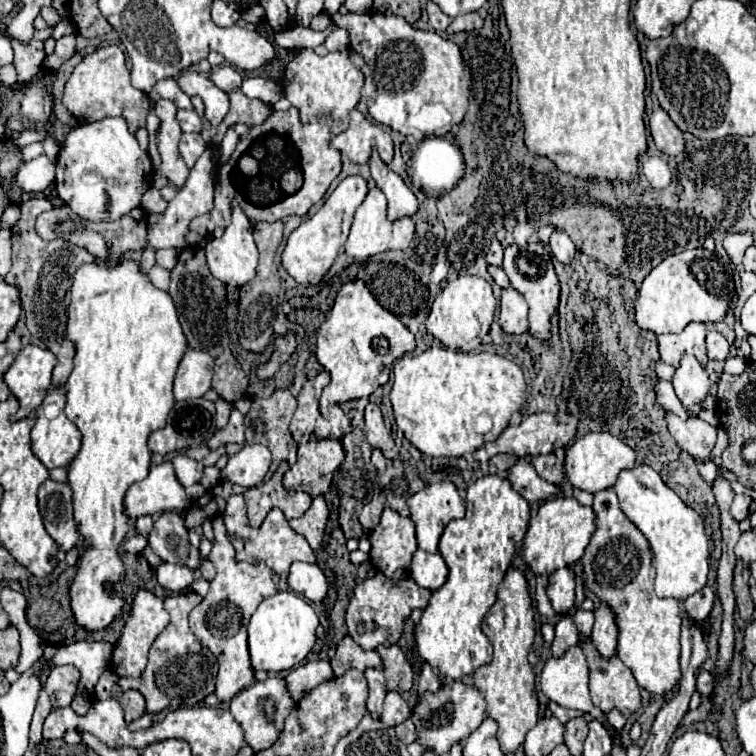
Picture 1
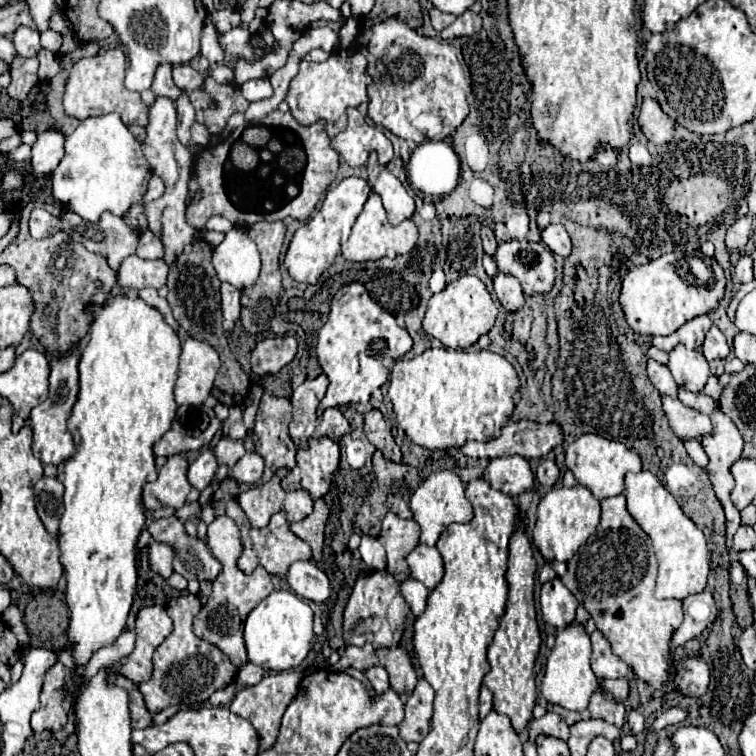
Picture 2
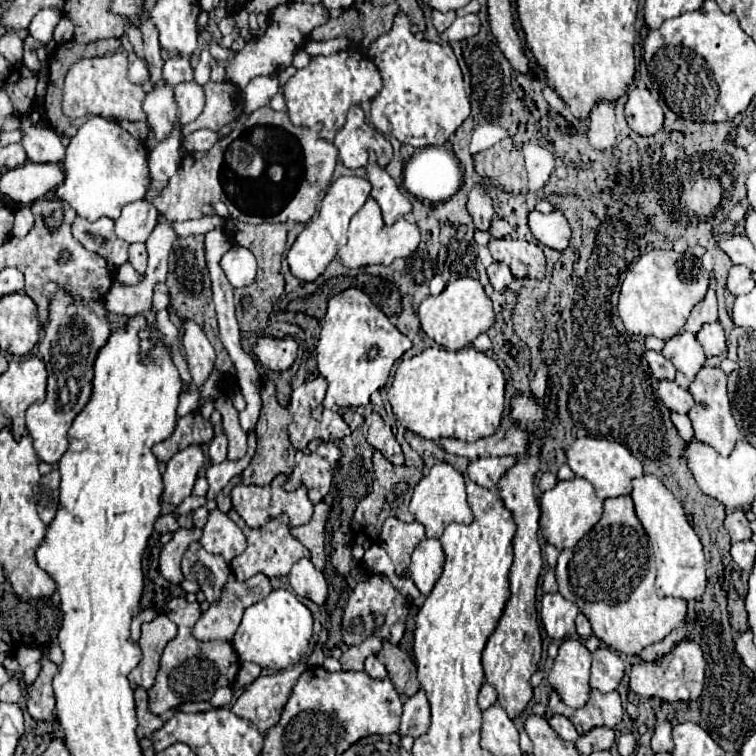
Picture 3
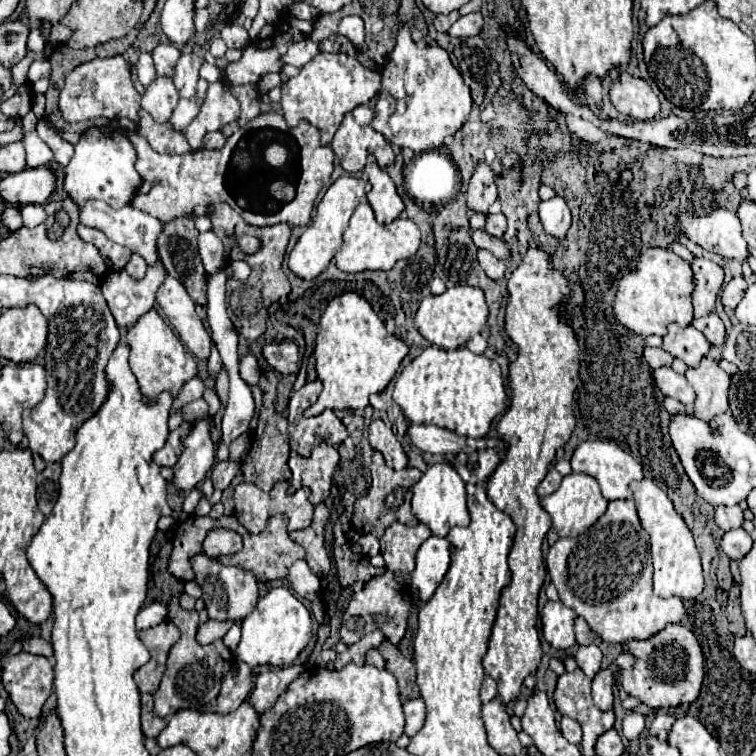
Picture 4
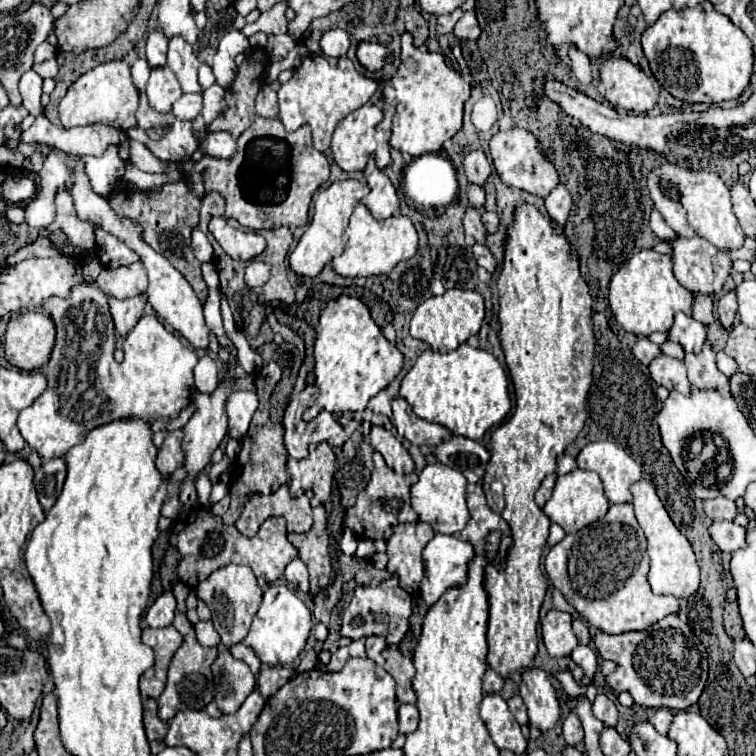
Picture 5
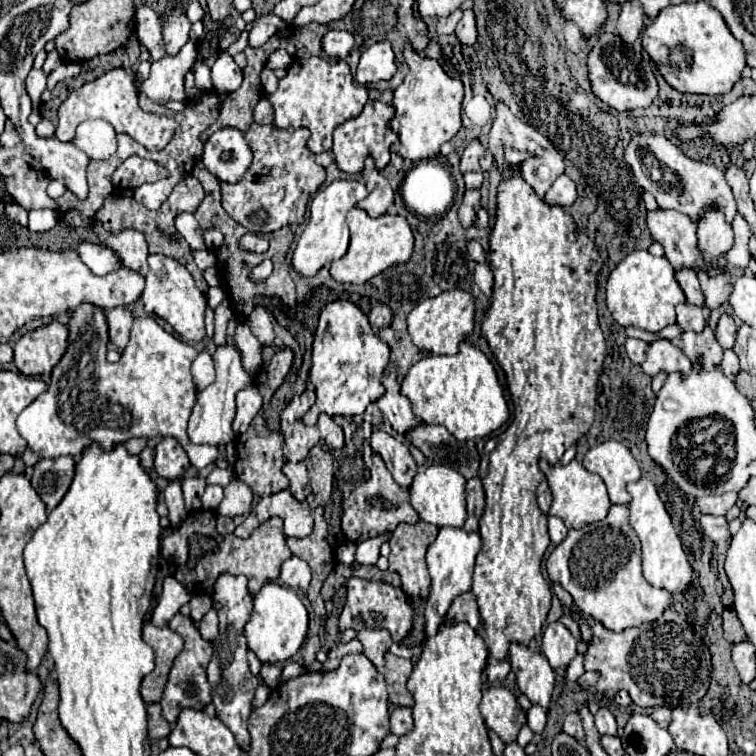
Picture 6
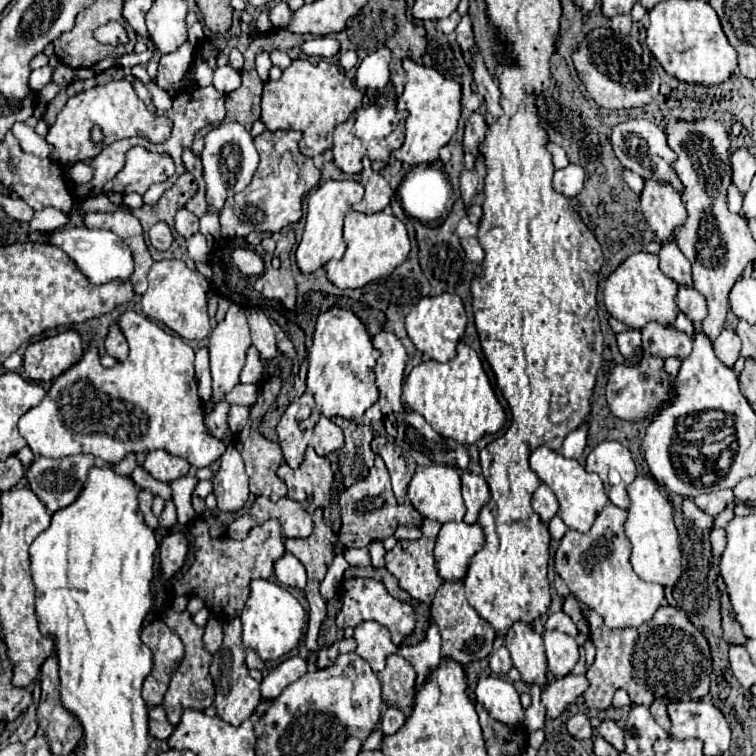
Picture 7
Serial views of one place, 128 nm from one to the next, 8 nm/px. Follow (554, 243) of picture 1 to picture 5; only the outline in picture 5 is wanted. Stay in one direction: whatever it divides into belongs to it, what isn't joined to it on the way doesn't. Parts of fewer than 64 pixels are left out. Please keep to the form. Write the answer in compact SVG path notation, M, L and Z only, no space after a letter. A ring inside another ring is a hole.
M558 184L544 200L544 206L550 214L550 218L556 222L556 224L564 224L566 218L568 218L568 212L572 208L572 196L568 192L568 188L564 184Z

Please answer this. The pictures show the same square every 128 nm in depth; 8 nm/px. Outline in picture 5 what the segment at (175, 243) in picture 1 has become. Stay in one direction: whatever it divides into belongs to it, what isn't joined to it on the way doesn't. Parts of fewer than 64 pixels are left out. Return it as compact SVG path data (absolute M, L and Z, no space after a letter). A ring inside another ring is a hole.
M142 262L120 268L104 268L98 276L98 286L108 298L132 298L140 296L148 288L148 276Z

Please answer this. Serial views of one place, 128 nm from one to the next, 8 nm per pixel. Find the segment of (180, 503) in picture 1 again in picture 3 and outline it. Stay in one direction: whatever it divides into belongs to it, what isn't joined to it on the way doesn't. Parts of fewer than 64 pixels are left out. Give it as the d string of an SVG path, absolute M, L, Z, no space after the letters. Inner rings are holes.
M192 444L170 458L164 472L164 494L162 500L178 506L186 496L190 496L196 476L206 464L206 454L202 444Z

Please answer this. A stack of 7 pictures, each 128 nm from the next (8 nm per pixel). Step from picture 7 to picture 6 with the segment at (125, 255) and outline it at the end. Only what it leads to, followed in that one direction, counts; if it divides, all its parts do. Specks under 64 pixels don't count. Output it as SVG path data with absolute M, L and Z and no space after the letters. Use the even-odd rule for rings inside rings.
M80 242L76 248L78 256L82 258L82 262L96 274L96 276L104 276L108 272L120 270L122 268L122 260L120 256L116 256L116 252L112 248L108 248L106 244L100 242Z

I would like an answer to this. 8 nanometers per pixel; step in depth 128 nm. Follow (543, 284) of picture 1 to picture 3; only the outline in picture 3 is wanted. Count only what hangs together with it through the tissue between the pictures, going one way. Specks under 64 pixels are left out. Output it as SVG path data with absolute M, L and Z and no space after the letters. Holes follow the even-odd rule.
M490 238L488 248L496 262L504 262L514 276L544 278L544 254L538 244L512 238Z

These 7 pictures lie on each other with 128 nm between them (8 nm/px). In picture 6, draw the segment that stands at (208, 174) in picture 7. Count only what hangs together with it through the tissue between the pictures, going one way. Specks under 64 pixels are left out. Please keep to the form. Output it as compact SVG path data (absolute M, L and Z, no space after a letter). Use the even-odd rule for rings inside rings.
M222 128L206 140L202 162L220 182L236 184L244 178L244 172L252 162L252 150L240 130ZM218 228L204 230L204 244L206 244L206 248L218 250L222 246L222 242L224 242L224 236L222 236L222 232Z

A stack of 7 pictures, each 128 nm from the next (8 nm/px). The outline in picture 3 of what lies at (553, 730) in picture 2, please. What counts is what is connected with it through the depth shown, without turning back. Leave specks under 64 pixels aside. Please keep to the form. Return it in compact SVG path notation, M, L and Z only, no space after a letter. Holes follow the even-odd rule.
M554 714L554 716L550 716L548 718L548 724L564 738L564 740L568 740L568 742L576 742L578 738L580 738L580 734L576 732L576 728L574 728L574 724L566 718L566 716L560 716L560 714Z

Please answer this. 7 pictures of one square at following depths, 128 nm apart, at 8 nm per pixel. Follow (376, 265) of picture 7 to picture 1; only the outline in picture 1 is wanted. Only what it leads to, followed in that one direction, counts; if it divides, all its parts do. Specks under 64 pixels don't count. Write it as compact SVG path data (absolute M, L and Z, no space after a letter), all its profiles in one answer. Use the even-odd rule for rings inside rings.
M372 188L366 196L366 200L360 204L354 216L354 224L350 228L350 236L346 240L346 254L356 260L366 260L374 254L386 252L386 250L406 250L408 244L414 238L414 222L412 218L402 218L396 222L390 222L386 218L386 198L380 188Z

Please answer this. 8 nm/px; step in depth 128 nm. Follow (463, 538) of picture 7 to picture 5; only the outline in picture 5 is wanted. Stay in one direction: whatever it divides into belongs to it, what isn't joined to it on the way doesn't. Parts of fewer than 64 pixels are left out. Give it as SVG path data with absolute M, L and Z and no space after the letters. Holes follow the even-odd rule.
M436 534L424 548L422 558L424 558L424 580L420 584L420 594L428 606L436 604L440 596L448 588L462 588L468 580L468 566L474 556L474 546L466 540L460 540L456 536L446 536L446 534ZM368 636L366 638L366 656L370 660L374 660L378 666L384 666L384 658L382 658L384 648L388 648L388 642L384 640L384 636Z

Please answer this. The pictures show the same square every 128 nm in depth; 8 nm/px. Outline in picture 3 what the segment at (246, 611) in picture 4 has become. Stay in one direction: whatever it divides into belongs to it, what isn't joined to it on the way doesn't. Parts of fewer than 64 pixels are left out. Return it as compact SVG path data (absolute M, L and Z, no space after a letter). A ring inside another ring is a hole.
M194 542L182 558L182 574L196 574L198 586L208 604L216 604L232 572L222 556L208 554L200 542Z

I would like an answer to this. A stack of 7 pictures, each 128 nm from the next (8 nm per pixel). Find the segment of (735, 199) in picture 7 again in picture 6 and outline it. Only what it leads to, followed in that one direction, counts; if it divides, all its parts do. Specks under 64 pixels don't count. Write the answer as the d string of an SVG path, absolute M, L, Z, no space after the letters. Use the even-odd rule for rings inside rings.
M656 132L632 134L628 146L624 148L624 162L632 168L636 182L654 194L660 208L678 210L682 214L688 214L692 220L698 220L700 208L714 204L726 214L726 220L732 222L736 214L736 200L732 188L724 178L724 172L716 166L688 158L680 146L672 144L666 136L660 136Z

